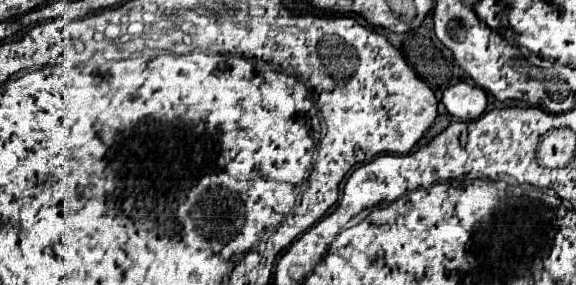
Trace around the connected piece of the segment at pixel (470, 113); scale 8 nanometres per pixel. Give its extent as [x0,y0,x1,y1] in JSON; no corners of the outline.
[442,83,486,121]

